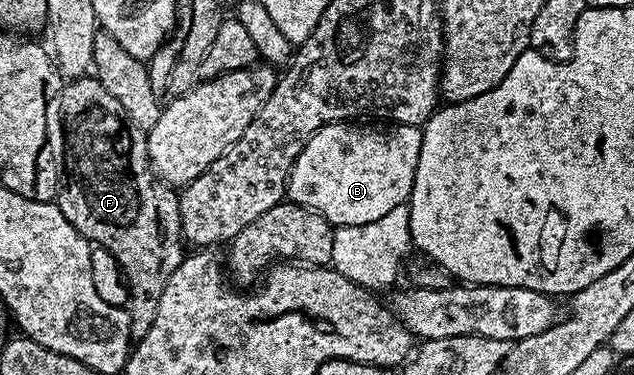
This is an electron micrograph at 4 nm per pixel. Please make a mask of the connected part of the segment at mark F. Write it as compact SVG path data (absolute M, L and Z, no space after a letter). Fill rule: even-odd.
M82 77L70 80L70 82L64 86L63 90L59 92L58 112L60 114L63 113L63 135L61 131L61 139L65 144L63 148L63 169L65 178L57 196L59 208L61 209L61 213L65 213L65 217L70 223L83 234L84 239L90 241L96 248L104 247L104 249L115 258L116 265L123 270L123 275L127 278L127 291L131 294L131 307L129 306L131 337L132 340L135 341L141 340L145 337L149 325L153 325L153 317L157 317L157 305L161 305L161 293L165 293L165 285L169 281L169 277L173 277L177 265L181 265L181 261L185 258L185 250L183 251L183 247L185 248L185 240L183 238L183 230L181 229L179 195L176 194L170 186L164 183L151 167L149 153L147 152L146 134L128 123L127 118L123 116L123 110L117 105L117 101L113 101L113 97L109 97L109 93L105 90L105 85L101 85L98 79L94 77Z

